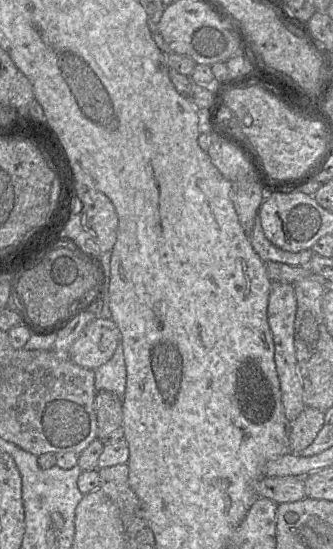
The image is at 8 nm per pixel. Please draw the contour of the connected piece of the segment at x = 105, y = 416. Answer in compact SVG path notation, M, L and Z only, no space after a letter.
M101 390L96 393L94 409L97 417L97 439L103 444L124 439L122 398L114 392Z

